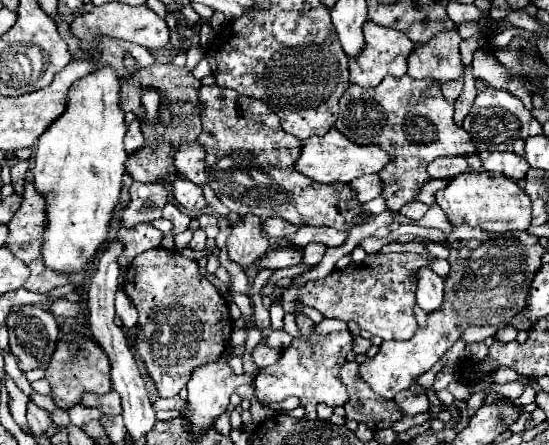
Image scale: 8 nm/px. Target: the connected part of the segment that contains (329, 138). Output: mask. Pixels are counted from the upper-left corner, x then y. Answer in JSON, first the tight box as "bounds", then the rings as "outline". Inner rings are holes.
{"bounds":[296,127,390,183],"outline":[[[332,127],[322,137],[310,137],[310,139],[302,141],[302,153],[296,161],[296,171],[314,181],[320,181],[320,183],[334,183],[334,181],[352,183],[354,179],[358,179],[362,175],[378,173],[388,161],[390,161],[390,157],[376,145],[360,147],[360,145],[348,141],[340,131],[336,131]]]}

